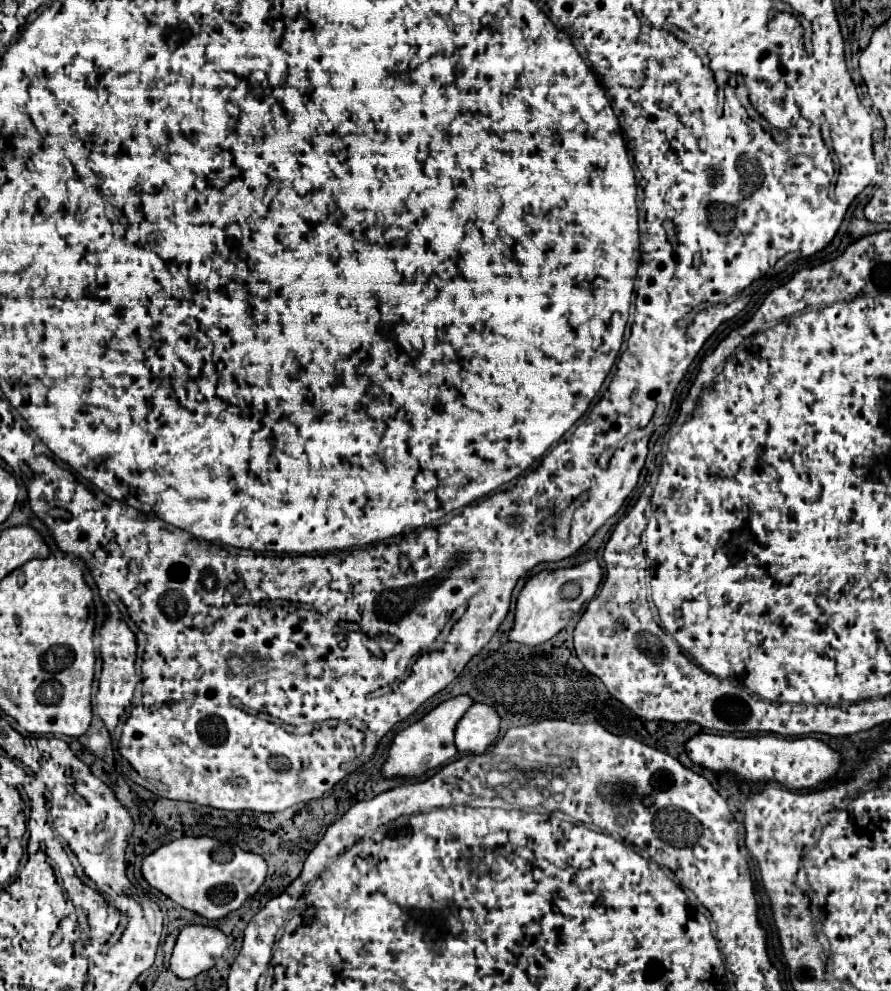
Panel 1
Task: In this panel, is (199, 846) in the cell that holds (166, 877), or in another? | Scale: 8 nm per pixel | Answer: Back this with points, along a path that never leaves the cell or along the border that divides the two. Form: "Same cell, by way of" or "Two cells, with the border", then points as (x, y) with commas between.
Same cell, by way of (181, 863)

